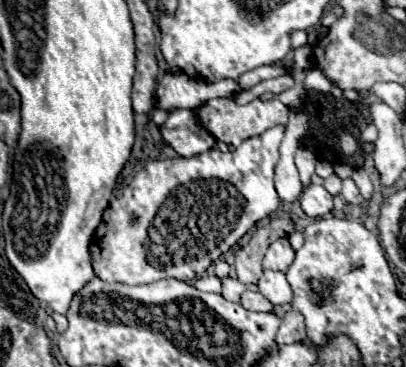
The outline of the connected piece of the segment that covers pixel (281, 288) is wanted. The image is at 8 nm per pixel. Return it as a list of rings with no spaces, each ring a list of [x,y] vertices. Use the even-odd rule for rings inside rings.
[[[266,270],[256,286],[258,286],[260,294],[264,294],[272,304],[290,304],[292,302],[292,290],[290,290],[290,284],[286,282],[284,272]]]

